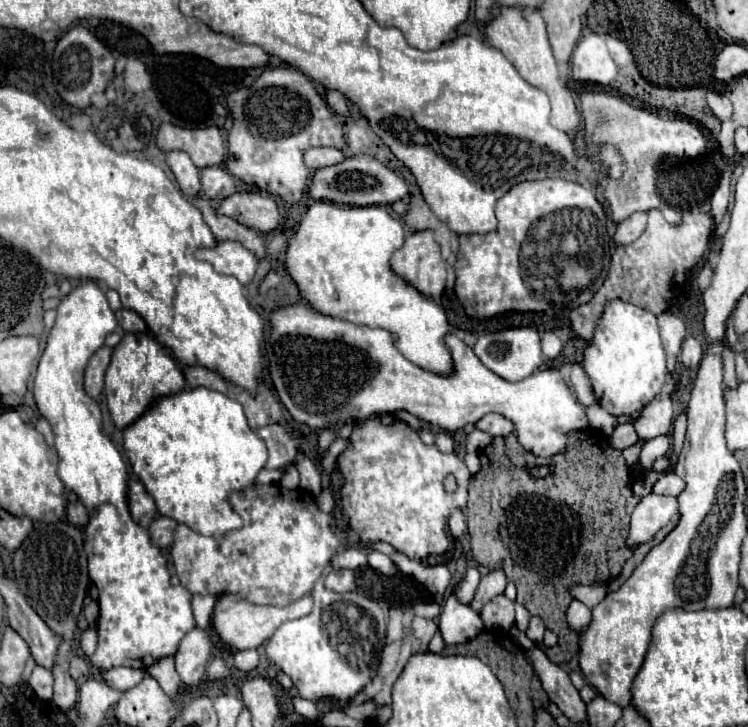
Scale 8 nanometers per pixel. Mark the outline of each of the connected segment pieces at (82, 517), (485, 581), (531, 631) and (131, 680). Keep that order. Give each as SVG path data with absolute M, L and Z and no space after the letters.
M70 502L68 504L68 522L74 526L86 526L88 512L82 502Z
M492 570L486 576L482 576L480 586L476 590L476 596L474 596L474 602L472 602L472 608L476 612L480 612L480 606L484 606L484 602L490 602L494 596L504 594L506 584L508 584L508 580L502 570Z
M534 616L534 618L530 618L530 626L528 626L528 630L526 630L526 636L532 640L532 642L542 642L542 636L544 636L544 630L546 630L546 626L544 626L544 622L538 618L538 616Z
M116 666L110 670L102 672L104 682L114 688L114 690L130 690L132 686L136 686L142 678L142 670L134 670L134 668L126 668L126 666Z

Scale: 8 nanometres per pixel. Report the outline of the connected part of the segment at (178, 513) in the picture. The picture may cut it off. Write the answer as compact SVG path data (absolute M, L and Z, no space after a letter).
M202 386L156 398L138 420L124 428L124 452L132 472L154 498L158 514L212 538L226 536L240 528L240 516L228 506L228 494L250 486L268 460L268 450L250 430L240 402Z

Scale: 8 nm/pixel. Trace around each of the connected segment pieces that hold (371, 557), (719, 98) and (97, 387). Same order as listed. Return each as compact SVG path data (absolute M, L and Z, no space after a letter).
M370 552L370 554L368 554L368 562L370 562L370 566L372 566L374 570L382 572L384 576L394 576L394 574L398 574L396 564L394 564L386 554L382 554L382 552Z
M706 90L706 102L720 122L724 122L732 116L732 102L725 94L720 94L716 90Z
M102 346L90 360L86 366L86 374L84 374L84 392L90 398L96 398L102 392L104 386L104 372L110 364L112 358L112 348Z

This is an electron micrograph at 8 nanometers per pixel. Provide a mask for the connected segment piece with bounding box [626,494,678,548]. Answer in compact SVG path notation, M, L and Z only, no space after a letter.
M658 494L644 496L632 512L632 522L630 522L632 528L628 530L626 544L630 548L636 548L638 544L652 540L652 536L660 528L664 528L676 512L678 506L672 496L658 496Z

